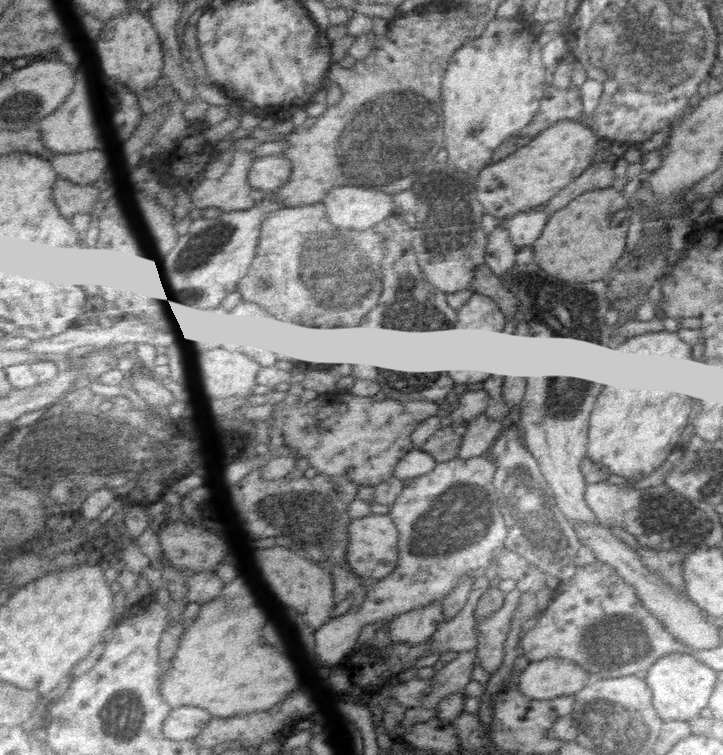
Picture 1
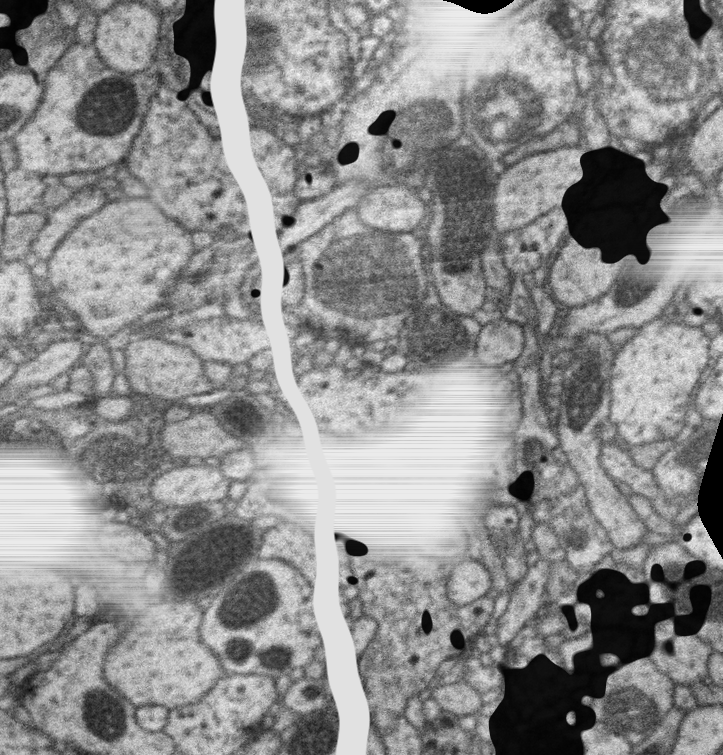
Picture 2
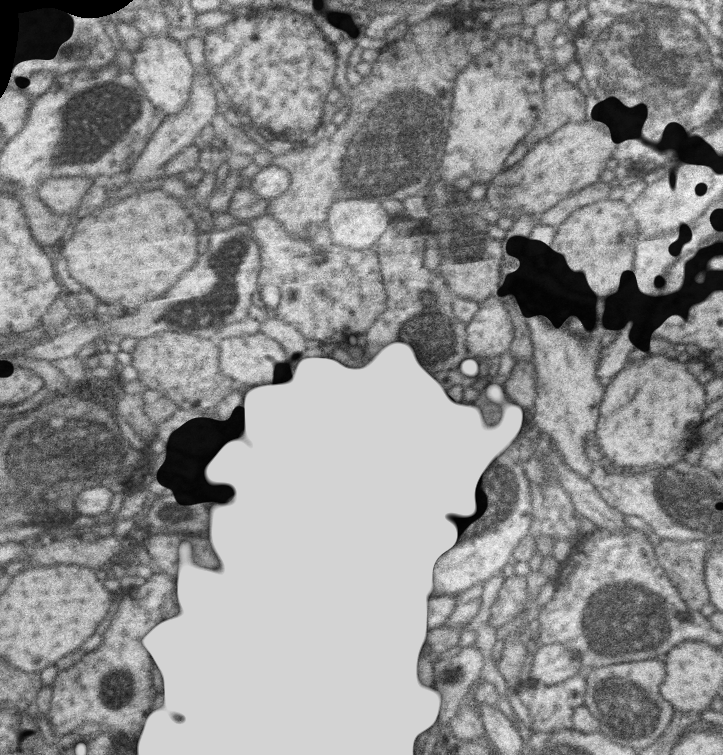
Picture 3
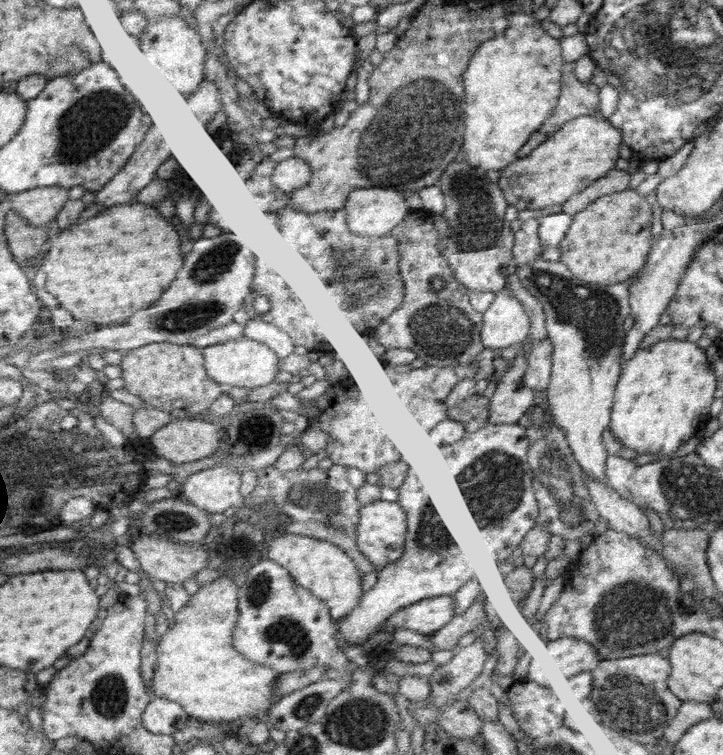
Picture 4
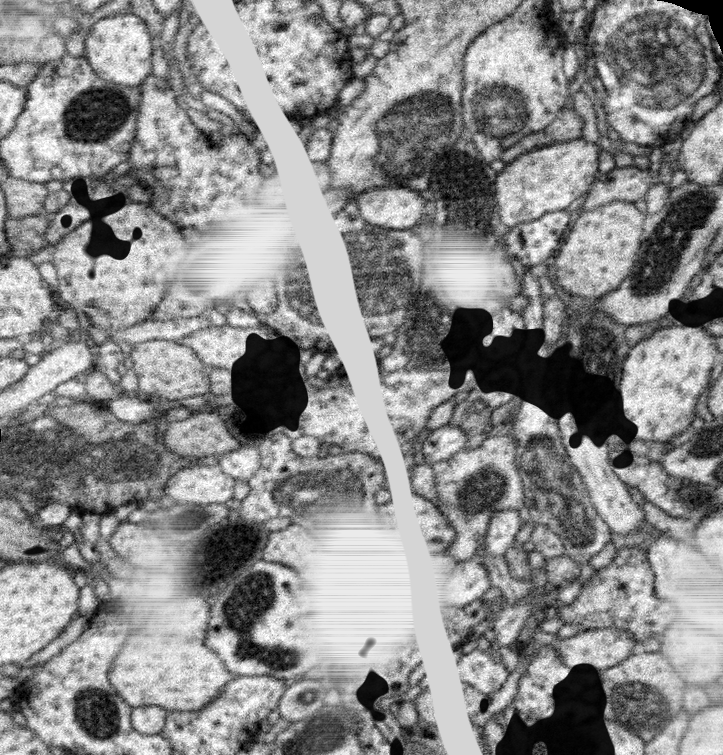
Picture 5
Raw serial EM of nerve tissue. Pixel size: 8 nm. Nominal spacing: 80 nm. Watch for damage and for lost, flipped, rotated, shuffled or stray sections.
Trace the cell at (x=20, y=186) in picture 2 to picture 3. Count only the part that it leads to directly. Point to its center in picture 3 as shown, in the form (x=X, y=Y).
(x=63, y=195)

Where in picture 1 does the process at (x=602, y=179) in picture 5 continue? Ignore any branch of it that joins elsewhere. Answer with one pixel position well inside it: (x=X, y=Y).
(x=598, y=176)

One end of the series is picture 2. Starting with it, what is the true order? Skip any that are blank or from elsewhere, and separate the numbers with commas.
2, 5, 1, 4, 3

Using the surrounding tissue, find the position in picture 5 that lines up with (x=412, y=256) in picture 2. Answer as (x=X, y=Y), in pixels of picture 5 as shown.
(x=412, y=252)

